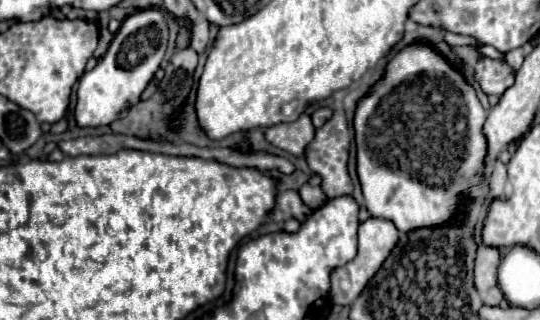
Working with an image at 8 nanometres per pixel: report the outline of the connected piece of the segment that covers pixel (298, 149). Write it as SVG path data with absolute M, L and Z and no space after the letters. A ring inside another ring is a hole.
M307 114L299 116L299 120L289 122L289 124L275 124L271 128L263 128L265 138L281 148L287 150L295 156L303 156L305 154L305 146L313 140L315 136L315 128L311 124L311 118Z

